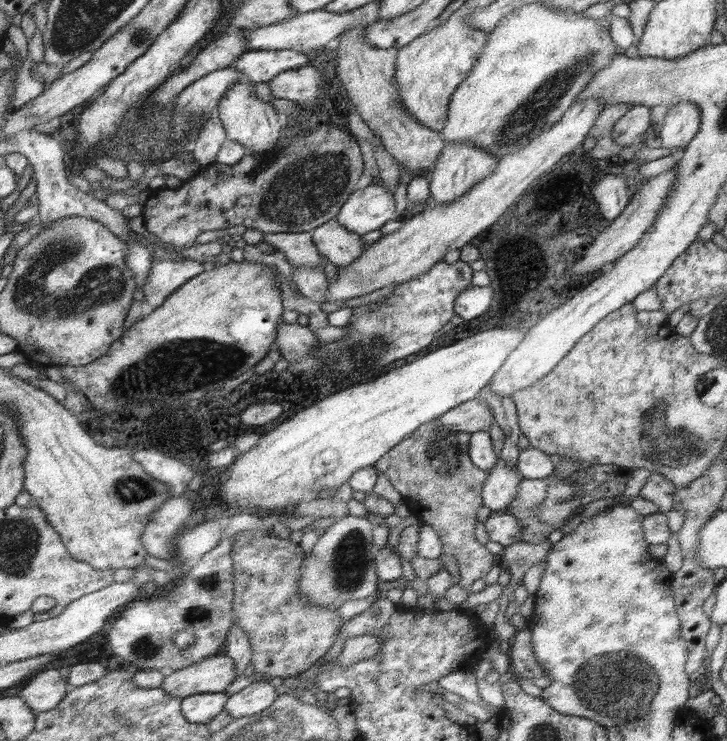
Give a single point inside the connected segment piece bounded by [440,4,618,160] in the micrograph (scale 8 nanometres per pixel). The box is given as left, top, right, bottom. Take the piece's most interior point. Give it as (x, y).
(537, 60)

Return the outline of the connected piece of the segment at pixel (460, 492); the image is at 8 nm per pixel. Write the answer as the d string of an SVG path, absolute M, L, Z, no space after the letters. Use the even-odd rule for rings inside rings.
M434 418L390 449L383 460L373 466L377 475L386 476L402 495L420 524L437 532L442 553L453 556L458 564L457 584L468 590L475 580L484 579L498 561L498 557L475 538L477 513L483 506L483 486L489 474L471 461L470 440L470 433L442 429L438 418Z

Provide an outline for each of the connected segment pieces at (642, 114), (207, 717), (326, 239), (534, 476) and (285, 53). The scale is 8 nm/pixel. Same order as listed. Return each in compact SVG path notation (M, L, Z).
M633 105L620 120L618 120L618 145L631 147L634 142L642 142L644 134L652 126L650 108L642 105Z
M226 692L193 694L184 697L183 714L192 722L207 724L225 709L228 698Z
M336 217L312 229L310 233L314 245L318 247L318 252L337 267L352 264L367 248L362 241L362 235L346 229L336 220Z
M534 446L520 450L517 472L523 479L539 480L547 478L554 473L554 459Z
M249 50L234 62L232 68L238 70L243 74L244 80L249 83L270 82L282 72L289 72L290 70L298 70L308 66L308 56L303 52L296 52L295 50Z

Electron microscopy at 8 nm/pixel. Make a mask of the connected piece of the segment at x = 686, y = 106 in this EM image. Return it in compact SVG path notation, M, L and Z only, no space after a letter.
M680 101L667 106L667 115L658 128L658 136L662 139L660 148L685 148L695 139L702 124L700 109L692 101Z

